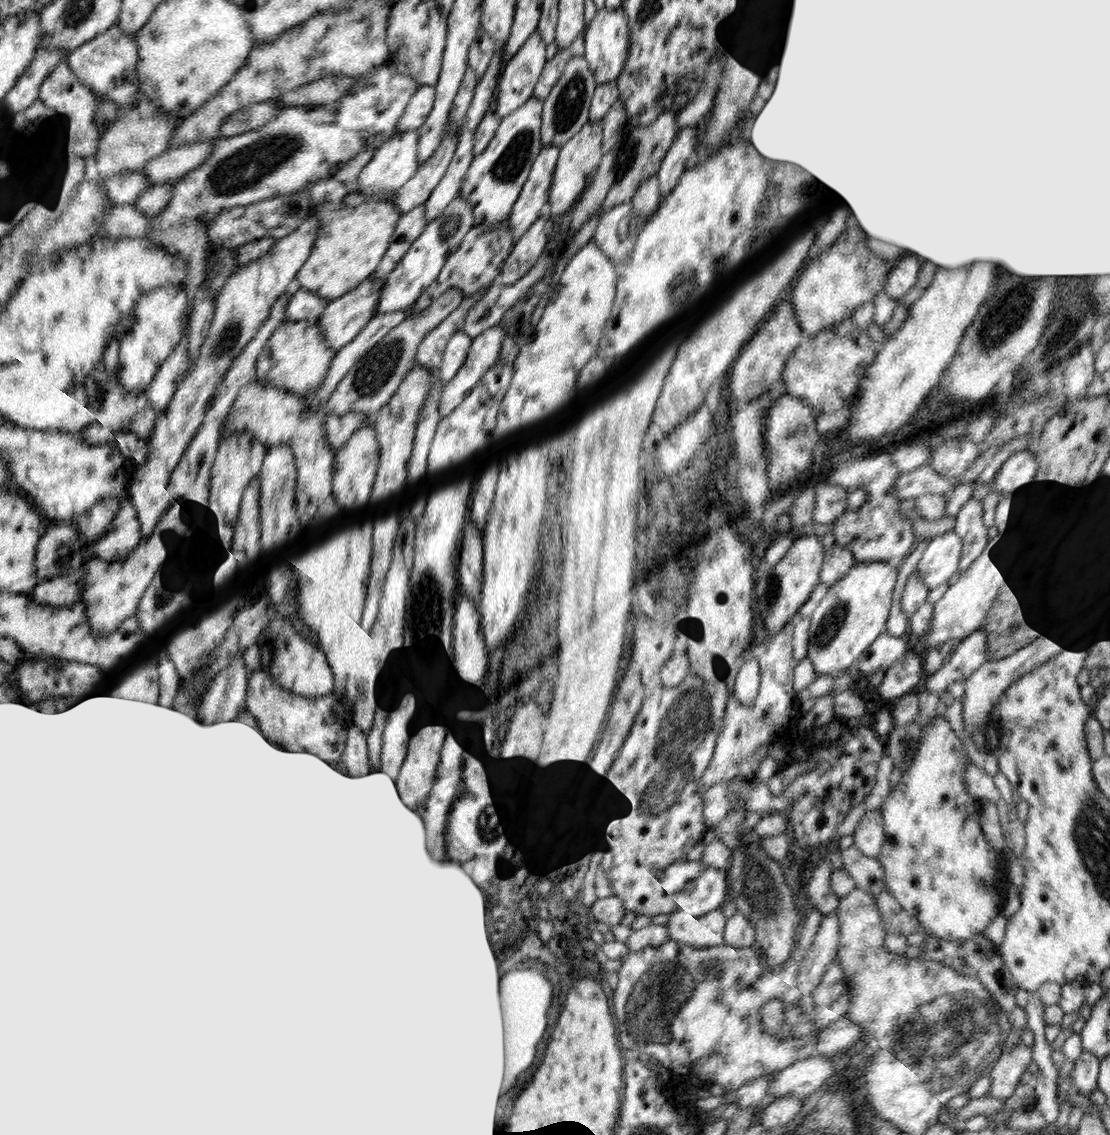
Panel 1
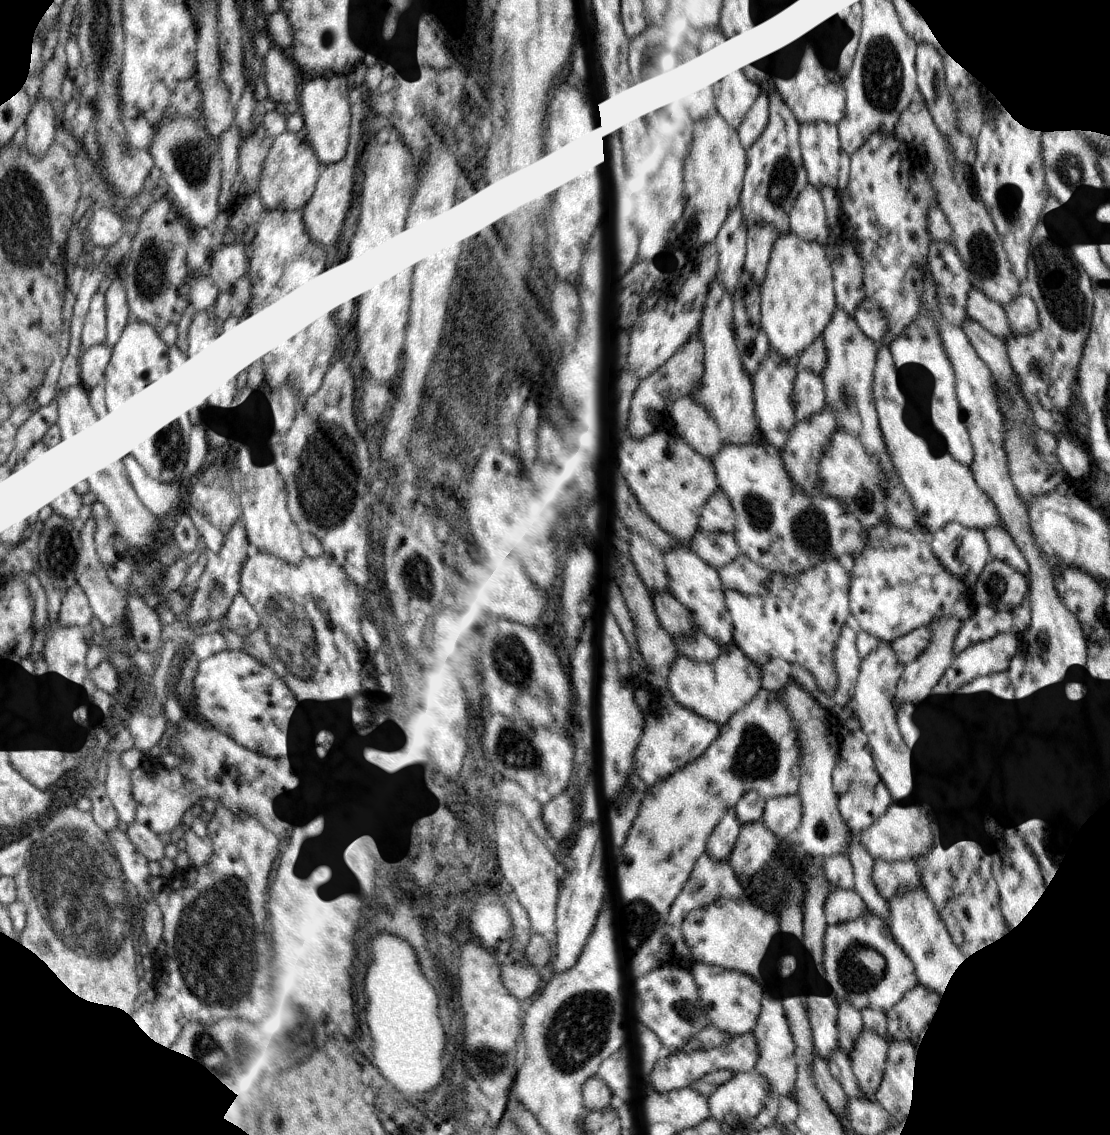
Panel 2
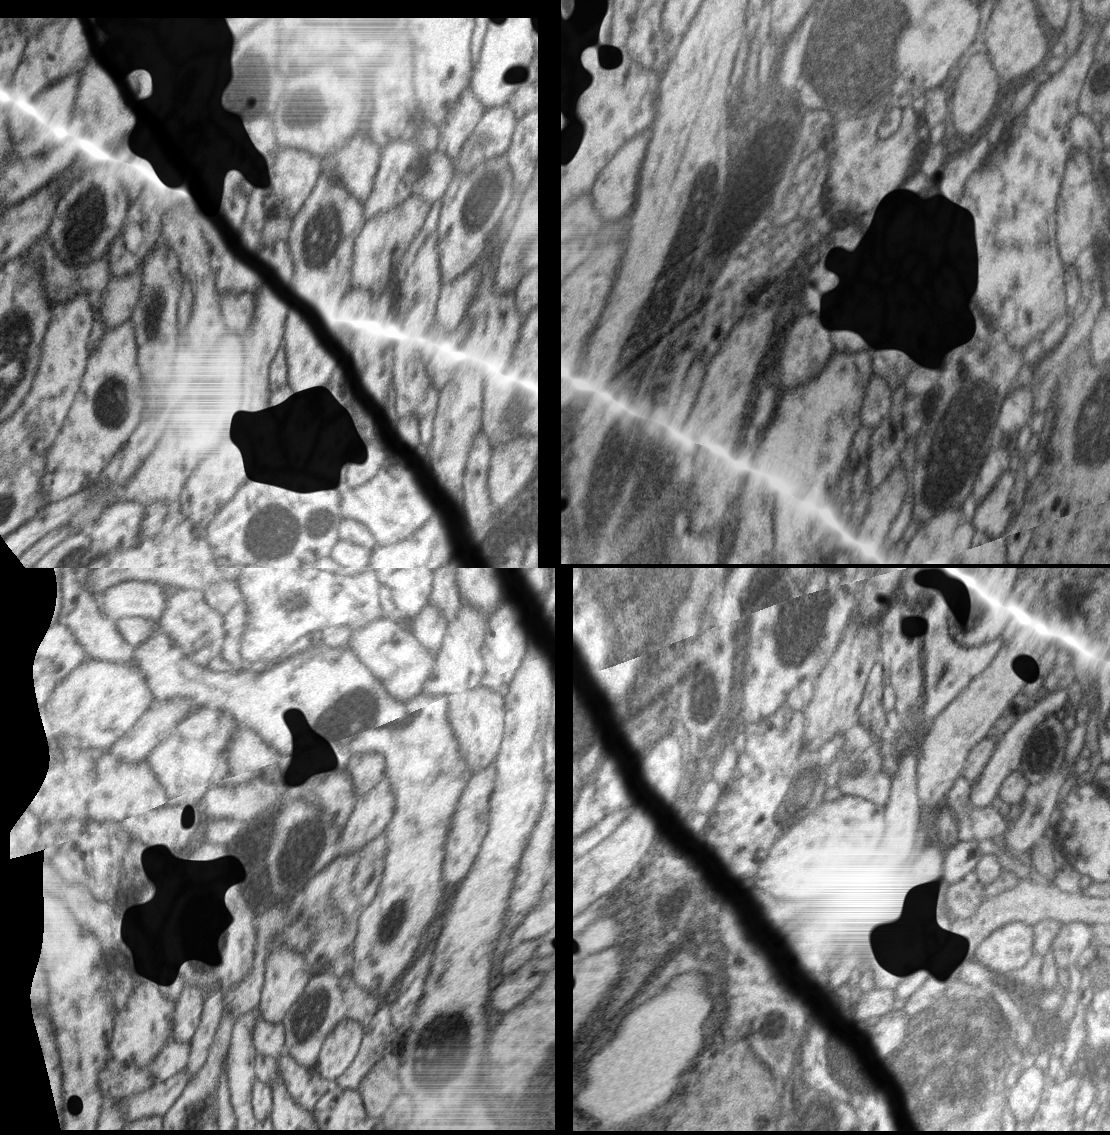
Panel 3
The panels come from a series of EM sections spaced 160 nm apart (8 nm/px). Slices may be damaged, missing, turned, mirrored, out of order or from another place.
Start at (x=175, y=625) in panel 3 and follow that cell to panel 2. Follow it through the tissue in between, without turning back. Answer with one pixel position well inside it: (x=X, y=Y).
(x=874, y=689)

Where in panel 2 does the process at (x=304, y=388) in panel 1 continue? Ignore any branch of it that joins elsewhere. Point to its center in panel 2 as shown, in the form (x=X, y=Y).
(x=807, y=392)

